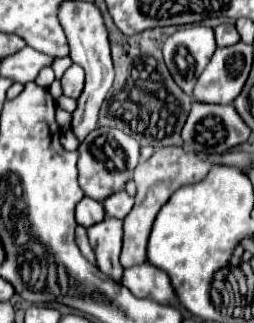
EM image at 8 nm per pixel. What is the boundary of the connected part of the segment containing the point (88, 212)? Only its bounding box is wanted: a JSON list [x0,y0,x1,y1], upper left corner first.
[76,198,106,228]

